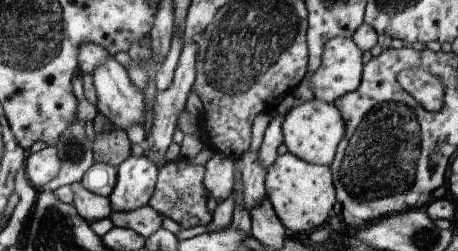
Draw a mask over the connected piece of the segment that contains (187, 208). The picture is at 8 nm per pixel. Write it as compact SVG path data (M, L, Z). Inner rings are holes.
M179 158L177 161L168 162L159 169L156 182L155 195L151 206L164 218L169 218L178 223L183 230L197 226L207 226L212 221L212 214L207 209L208 199L204 188L204 165L192 165L189 161Z

